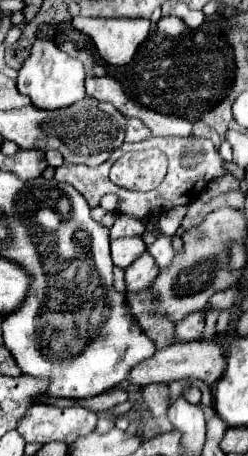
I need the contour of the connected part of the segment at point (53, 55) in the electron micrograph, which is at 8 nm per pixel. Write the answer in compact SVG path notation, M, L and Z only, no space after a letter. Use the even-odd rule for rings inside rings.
M36 40L30 56L24 60L18 72L18 92L28 94L32 104L44 110L66 108L86 96L84 92L84 64L78 58L68 56L50 40Z

